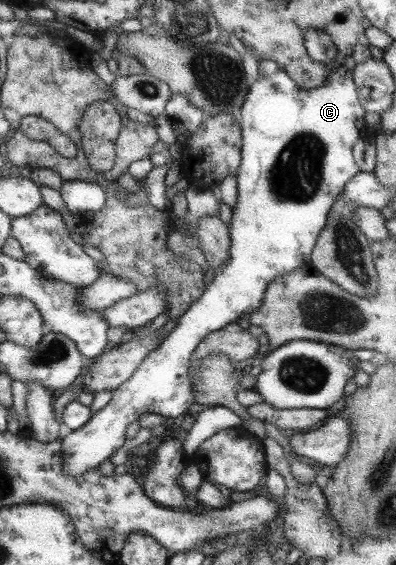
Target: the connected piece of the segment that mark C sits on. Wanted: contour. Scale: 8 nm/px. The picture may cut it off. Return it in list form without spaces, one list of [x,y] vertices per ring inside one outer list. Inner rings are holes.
[[[260,59],[258,77],[250,81],[240,106],[240,165],[237,172],[237,204],[232,209],[229,222],[229,255],[225,265],[214,272],[214,277],[203,290],[201,297],[178,317],[177,325],[162,339],[162,343],[145,357],[135,373],[112,390],[109,402],[90,416],[81,428],[69,431],[60,440],[62,471],[67,476],[79,476],[103,464],[123,446],[126,426],[145,413],[175,418],[184,414],[194,402],[187,370],[197,343],[211,331],[224,328],[238,318],[247,316],[261,306],[262,294],[271,281],[309,265],[310,255],[319,232],[325,227],[327,215],[344,184],[359,172],[351,157],[353,144],[363,136],[365,121],[352,71],[338,66],[328,76],[326,83],[305,90],[289,78],[283,69],[271,60]]]

